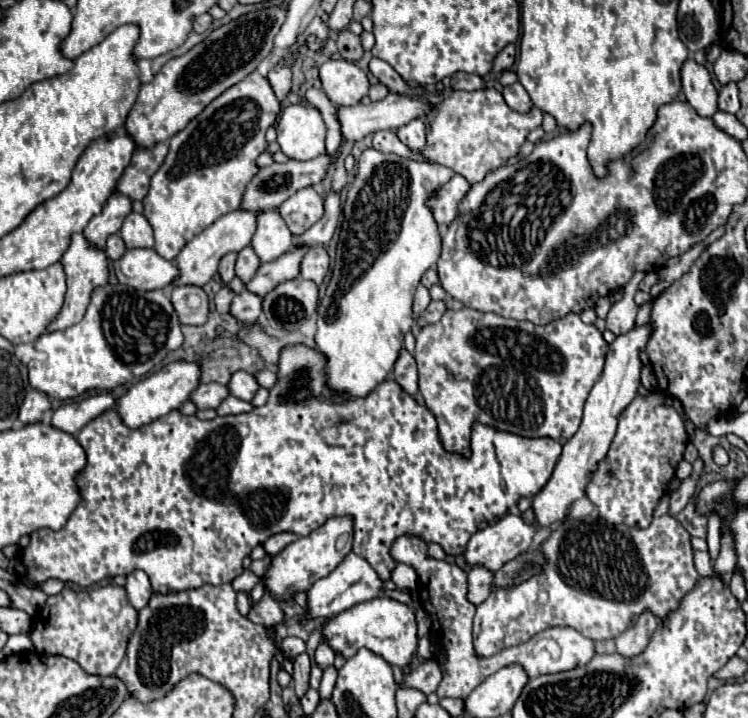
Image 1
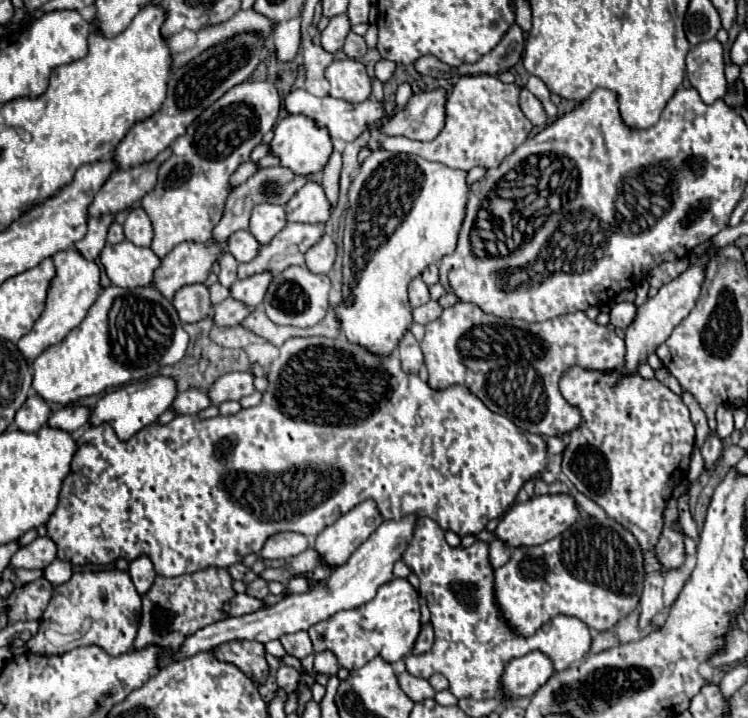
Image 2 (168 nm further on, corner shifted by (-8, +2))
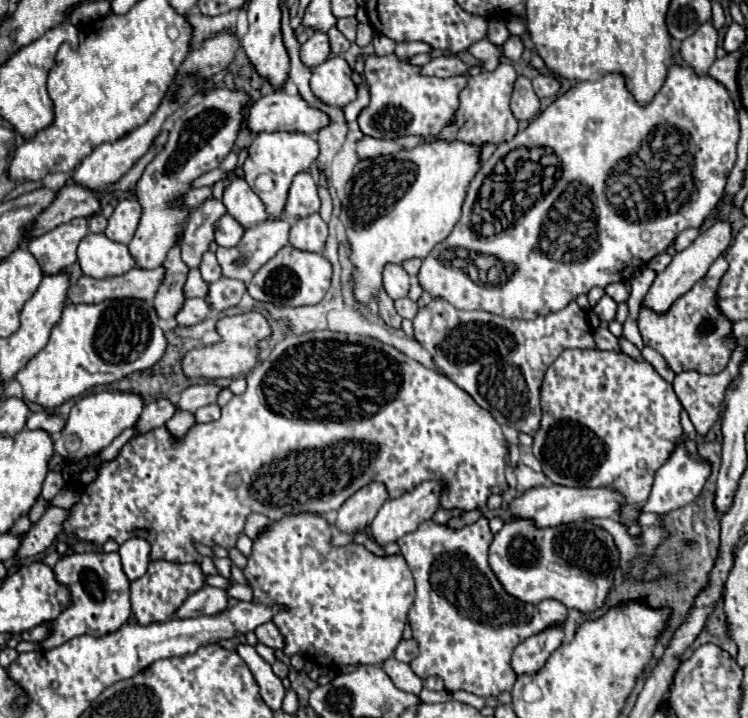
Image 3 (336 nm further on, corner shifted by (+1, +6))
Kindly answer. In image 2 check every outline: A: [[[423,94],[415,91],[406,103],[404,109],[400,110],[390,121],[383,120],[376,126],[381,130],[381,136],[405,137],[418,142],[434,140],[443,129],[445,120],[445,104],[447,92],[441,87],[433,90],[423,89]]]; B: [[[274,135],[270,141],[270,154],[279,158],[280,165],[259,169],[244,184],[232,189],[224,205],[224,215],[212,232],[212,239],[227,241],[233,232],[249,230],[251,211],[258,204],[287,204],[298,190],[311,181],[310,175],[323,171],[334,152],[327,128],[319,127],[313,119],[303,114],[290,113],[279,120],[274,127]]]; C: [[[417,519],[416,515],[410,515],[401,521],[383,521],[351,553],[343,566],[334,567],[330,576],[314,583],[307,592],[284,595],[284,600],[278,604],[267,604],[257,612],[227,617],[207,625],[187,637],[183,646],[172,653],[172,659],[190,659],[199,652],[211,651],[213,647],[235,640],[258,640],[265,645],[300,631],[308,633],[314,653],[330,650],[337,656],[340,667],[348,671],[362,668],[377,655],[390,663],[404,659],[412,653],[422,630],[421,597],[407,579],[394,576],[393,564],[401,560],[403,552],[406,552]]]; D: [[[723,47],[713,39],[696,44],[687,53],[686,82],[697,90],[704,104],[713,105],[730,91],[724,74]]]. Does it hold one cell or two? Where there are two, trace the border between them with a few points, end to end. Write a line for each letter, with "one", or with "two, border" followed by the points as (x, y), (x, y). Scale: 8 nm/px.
A: one
B: two, border (280, 165), (290, 168), (296, 174), (309, 176)
C: two, border (395, 577), (384, 583), (365, 603), (336, 612), (306, 631)
D: one

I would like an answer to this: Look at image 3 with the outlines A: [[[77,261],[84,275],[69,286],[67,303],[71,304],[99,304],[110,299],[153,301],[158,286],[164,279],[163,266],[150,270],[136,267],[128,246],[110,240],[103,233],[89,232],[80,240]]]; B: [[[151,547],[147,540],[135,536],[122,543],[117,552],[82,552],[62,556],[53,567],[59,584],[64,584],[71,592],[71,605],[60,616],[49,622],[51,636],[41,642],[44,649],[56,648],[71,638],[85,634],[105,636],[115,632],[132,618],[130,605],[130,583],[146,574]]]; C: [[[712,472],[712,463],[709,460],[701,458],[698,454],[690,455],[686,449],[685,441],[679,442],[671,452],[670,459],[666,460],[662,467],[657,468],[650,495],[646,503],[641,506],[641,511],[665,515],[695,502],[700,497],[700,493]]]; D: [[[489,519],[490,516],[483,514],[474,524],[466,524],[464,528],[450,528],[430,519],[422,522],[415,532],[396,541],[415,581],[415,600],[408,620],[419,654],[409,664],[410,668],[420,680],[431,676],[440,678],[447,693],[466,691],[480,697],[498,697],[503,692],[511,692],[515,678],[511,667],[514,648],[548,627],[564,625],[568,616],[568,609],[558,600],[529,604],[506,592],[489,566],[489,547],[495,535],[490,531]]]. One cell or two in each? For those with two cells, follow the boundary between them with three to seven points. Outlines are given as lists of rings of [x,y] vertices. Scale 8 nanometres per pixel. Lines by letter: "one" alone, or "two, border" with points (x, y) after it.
A: two, border (135, 267), (120, 275), (109, 277), (83, 276)
B: two, border (117, 551), (122, 571), (131, 580)
C: one
D: one

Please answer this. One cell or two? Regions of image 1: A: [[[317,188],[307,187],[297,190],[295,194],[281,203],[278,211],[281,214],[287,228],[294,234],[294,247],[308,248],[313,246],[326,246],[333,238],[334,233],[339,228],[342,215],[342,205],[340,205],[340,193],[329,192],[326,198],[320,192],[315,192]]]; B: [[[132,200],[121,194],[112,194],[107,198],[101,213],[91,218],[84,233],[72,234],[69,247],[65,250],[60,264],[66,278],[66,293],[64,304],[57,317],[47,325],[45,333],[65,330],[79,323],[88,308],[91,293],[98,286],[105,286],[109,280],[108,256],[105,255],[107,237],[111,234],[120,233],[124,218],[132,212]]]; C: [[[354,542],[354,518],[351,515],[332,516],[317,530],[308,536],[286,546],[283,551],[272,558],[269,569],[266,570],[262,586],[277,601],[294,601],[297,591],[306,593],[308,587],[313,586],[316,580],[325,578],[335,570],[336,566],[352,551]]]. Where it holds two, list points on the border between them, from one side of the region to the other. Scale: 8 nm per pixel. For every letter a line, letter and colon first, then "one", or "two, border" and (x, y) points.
A: two, border (325, 198), (323, 200), (322, 215), (313, 225), (294, 237)
B: two, border (84, 233), (84, 239), (89, 244), (103, 251)
C: one

